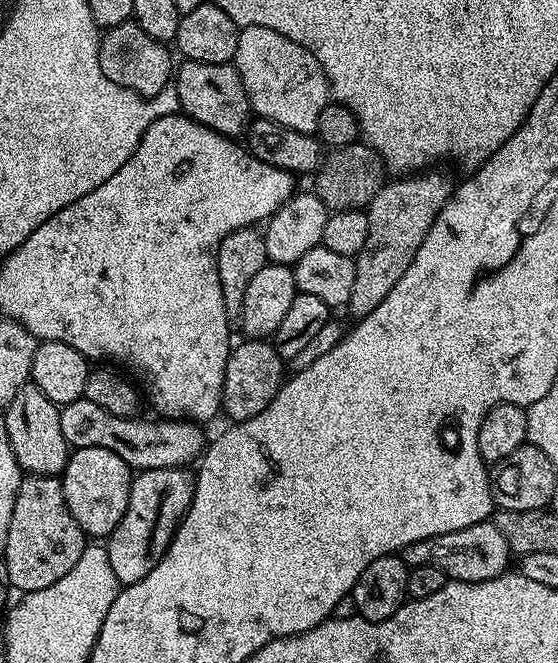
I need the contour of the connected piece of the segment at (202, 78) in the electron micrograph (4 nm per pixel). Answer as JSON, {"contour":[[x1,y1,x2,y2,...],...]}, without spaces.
{"contour":[[184,60,181,65,181,68,179,65,174,72,174,87,180,99,180,112,218,134,229,138,239,137,239,132,242,131,243,133,249,127,250,105,248,95,235,67,231,63,211,64,210,62,194,62,193,60]]}

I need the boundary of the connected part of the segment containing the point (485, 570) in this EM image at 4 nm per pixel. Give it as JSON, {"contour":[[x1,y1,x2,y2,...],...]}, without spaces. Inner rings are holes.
{"contour":[[485,522,464,526,460,531,450,531,444,535,434,535,422,542,412,543,404,549,402,559,411,569,430,565,444,572,447,579,466,581,477,584,490,581,494,577,503,575,507,568,508,556,512,551,508,543,496,528,495,523]]}

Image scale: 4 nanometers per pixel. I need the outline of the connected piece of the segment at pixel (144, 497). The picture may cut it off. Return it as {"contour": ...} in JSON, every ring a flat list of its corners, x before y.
{"contour":[[187,467,147,468,133,475,126,514,122,514,118,526,106,540,110,570,114,570,121,585,136,584,146,578,146,574,150,574,167,554,176,528,194,498,196,478,188,471]]}

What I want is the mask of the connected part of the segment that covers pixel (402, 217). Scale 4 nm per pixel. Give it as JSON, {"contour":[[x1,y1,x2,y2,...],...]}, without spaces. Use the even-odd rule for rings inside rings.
{"contour":[[424,170,419,174,408,174,403,178,392,178,380,188,369,204,368,233,366,246,354,257,356,273,354,274,354,290,350,294,347,311,353,312,353,317,363,318,369,316,394,290,394,282,406,274,406,266,414,262,414,254,418,254,418,246,422,246,422,238,428,236,430,226,434,226,434,218,446,206,452,196,454,180,443,176,436,170]]}

